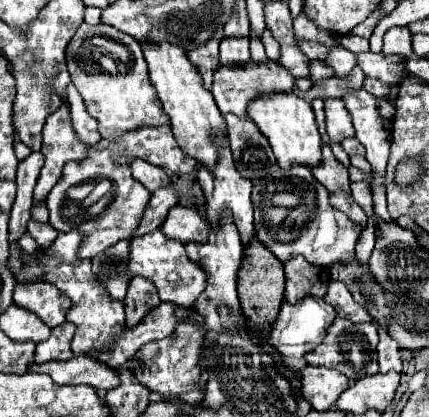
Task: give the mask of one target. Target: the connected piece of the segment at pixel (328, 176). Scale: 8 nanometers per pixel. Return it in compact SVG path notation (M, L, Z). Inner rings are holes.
M323 142L321 148L323 148L323 158L321 158L321 164L313 168L313 176L329 190L329 200L333 208L343 210L353 222L365 226L367 216L363 208L357 206L355 200L351 198L351 190L349 190L351 180L349 180L347 168L339 164L339 160L333 156L329 142Z

